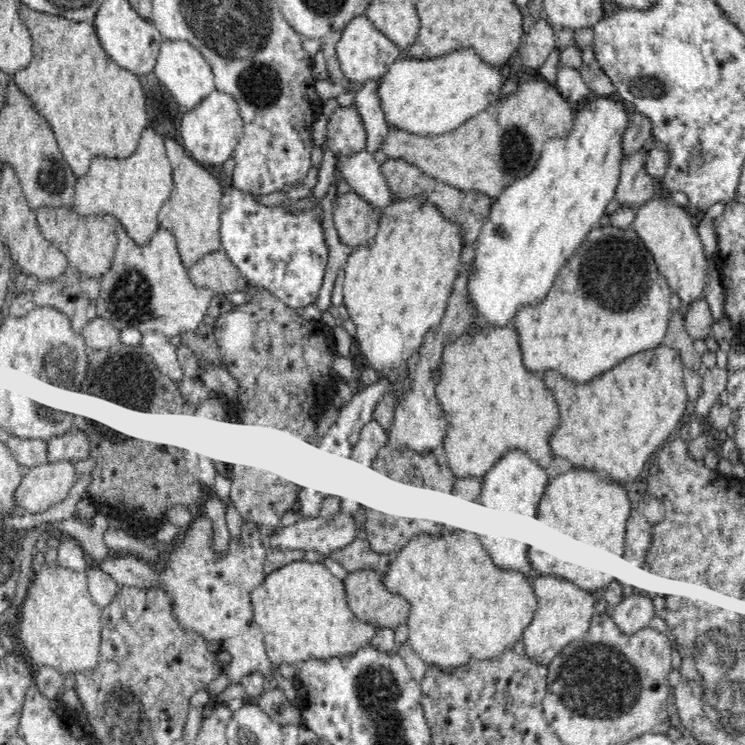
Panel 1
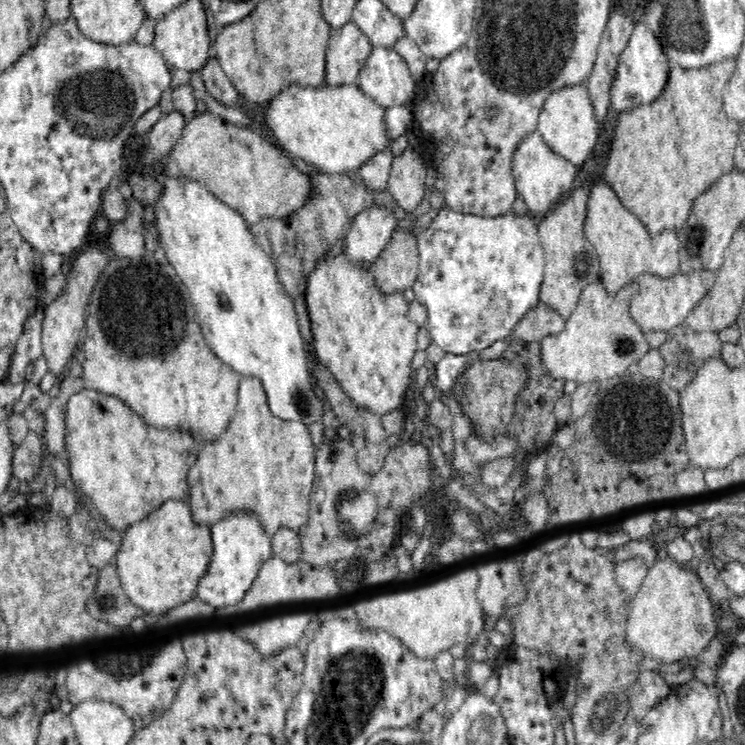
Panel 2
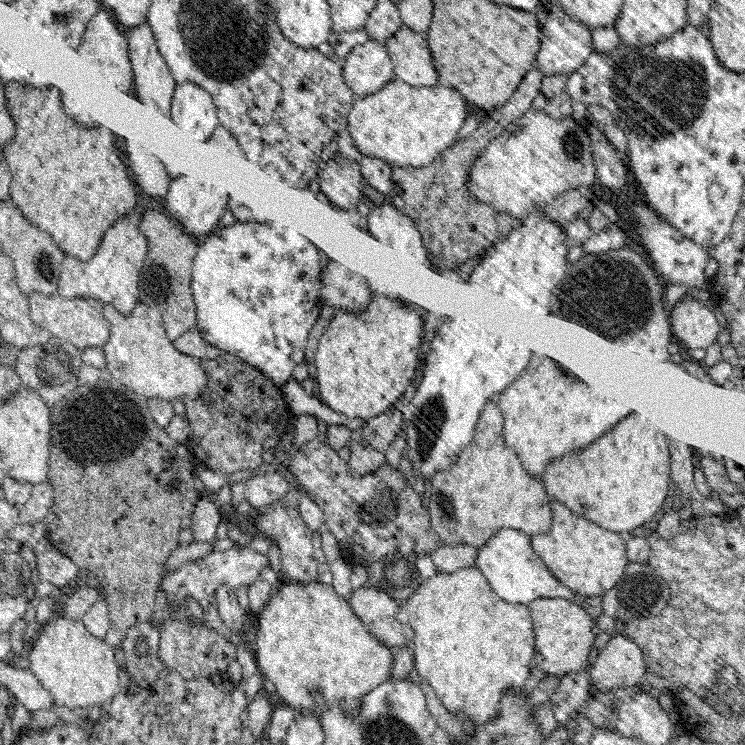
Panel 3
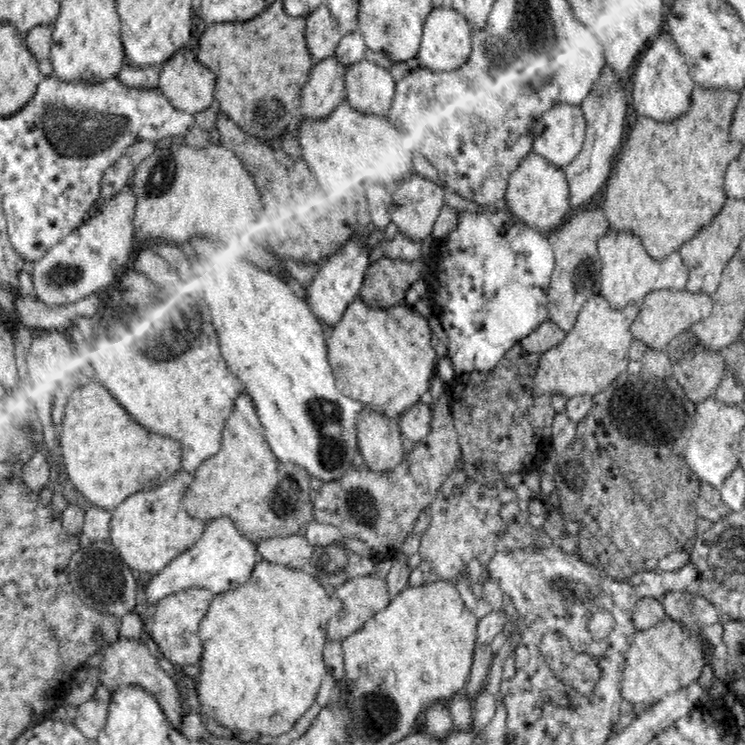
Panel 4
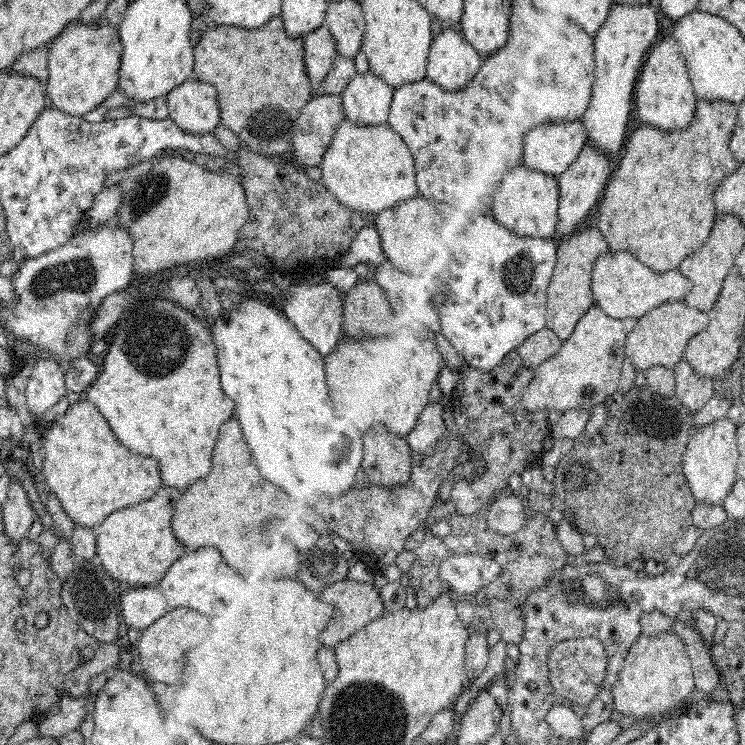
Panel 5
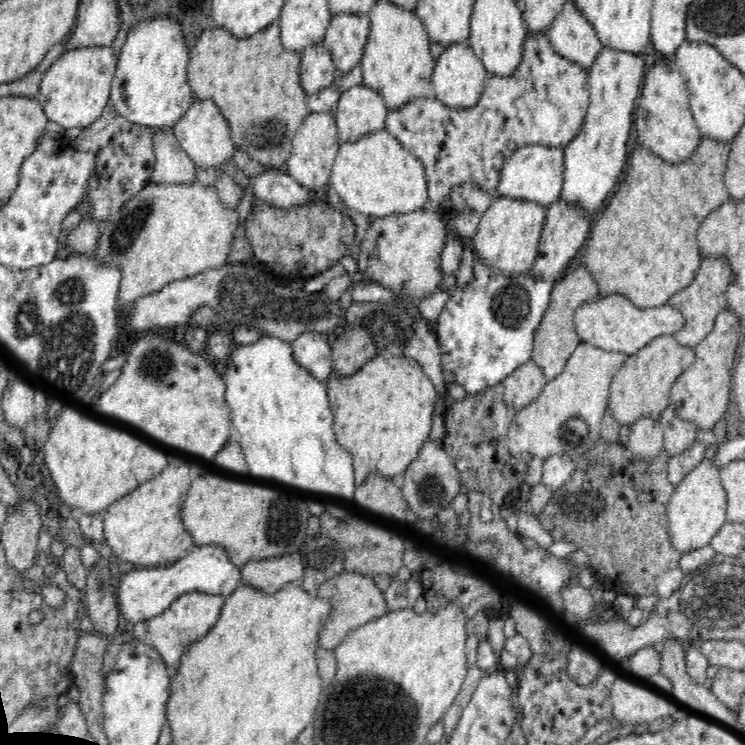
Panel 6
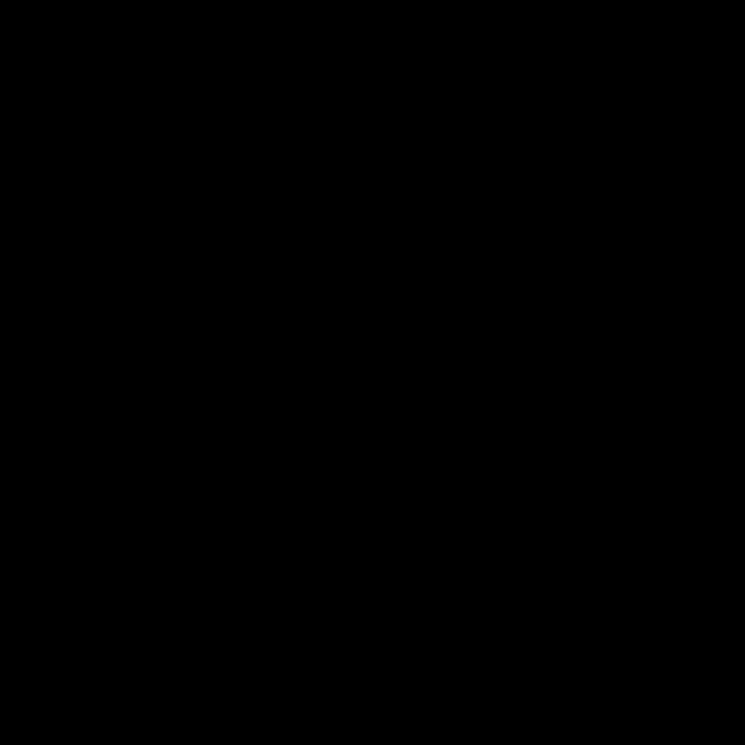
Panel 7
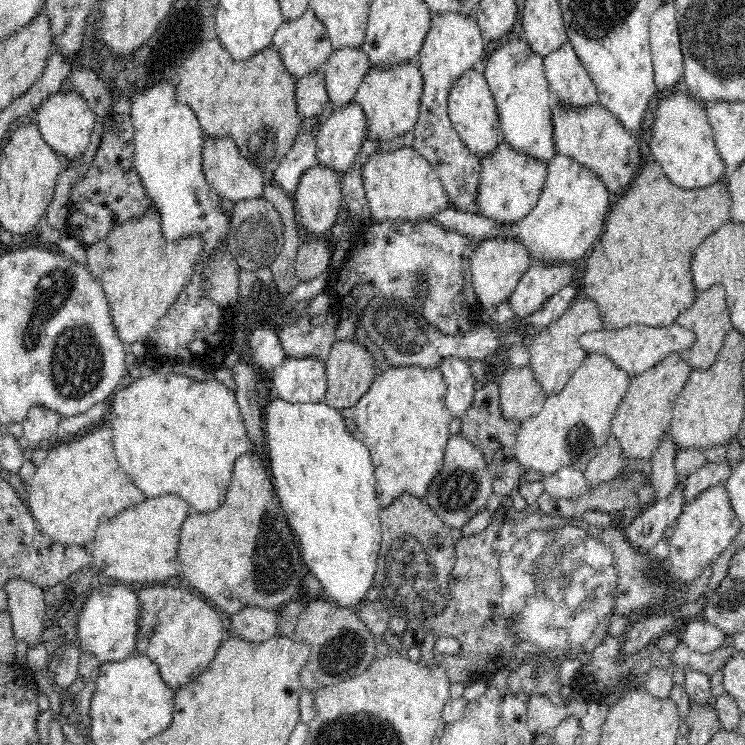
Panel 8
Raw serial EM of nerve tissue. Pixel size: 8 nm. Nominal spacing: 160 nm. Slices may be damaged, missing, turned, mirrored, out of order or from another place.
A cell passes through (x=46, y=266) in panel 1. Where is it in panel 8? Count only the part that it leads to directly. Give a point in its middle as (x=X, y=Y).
(x=708, y=412)

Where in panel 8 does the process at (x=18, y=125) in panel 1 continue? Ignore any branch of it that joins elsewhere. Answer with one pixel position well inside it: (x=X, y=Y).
(x=709, y=319)

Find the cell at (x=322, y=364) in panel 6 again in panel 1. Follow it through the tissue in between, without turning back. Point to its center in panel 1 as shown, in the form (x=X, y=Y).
(x=360, y=171)

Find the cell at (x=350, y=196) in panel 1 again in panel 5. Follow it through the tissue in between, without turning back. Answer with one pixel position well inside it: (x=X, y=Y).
(x=366, y=312)

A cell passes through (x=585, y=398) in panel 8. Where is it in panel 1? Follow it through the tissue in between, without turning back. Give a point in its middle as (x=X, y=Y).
(x=148, y=287)

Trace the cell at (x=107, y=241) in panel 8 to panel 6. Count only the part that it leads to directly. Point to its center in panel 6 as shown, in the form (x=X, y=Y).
(x=164, y=235)

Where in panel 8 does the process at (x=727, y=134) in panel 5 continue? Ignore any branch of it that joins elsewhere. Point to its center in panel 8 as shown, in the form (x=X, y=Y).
(x=640, y=274)

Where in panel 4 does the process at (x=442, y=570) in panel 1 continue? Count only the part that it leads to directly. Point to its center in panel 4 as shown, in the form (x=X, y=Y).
(x=262, y=663)

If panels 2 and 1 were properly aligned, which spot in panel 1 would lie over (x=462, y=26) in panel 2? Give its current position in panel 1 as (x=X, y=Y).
(x=286, y=11)

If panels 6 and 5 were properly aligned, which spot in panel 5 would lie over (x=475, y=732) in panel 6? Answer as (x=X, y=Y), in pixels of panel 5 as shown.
(x=469, y=744)

